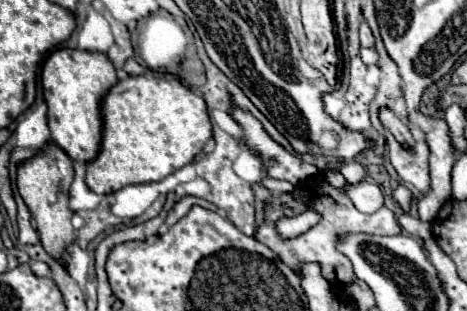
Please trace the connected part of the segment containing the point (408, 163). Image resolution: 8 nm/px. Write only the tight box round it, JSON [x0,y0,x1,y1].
[386,130,430,194]

